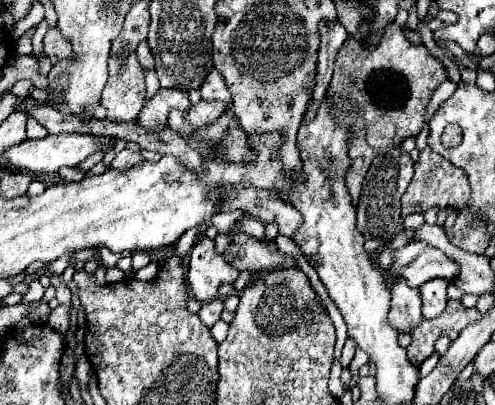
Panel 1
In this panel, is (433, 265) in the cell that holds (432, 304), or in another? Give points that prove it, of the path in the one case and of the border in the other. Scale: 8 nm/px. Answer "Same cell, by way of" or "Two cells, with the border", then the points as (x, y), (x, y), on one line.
Two cells, with the border (419, 288), (421, 288), (421, 285), (423, 285), (423, 283), (431, 281), (431, 279), (441, 278), (446, 279), (450, 282)

